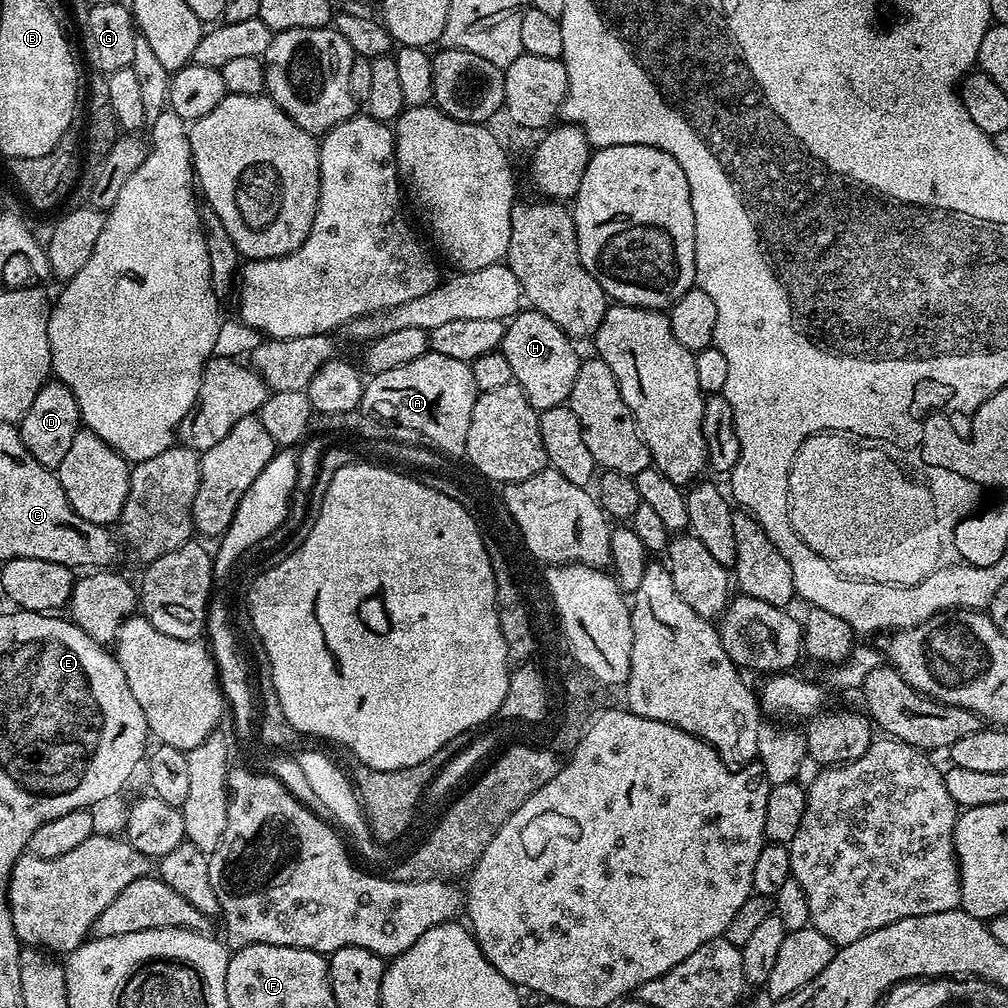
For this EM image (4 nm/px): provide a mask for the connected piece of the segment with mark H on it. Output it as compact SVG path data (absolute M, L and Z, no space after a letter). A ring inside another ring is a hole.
M521 310L507 321L499 351L503 352L506 362L510 362L512 379L524 391L530 406L542 413L567 401L582 363L581 357L576 357L575 347L570 337L558 330L546 314Z

